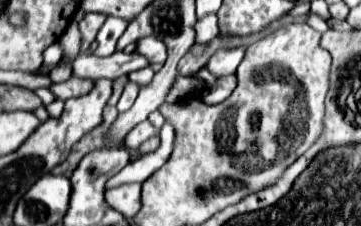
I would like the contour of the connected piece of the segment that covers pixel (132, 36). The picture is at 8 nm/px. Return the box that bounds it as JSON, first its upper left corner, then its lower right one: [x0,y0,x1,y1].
[117,19,141,49]

